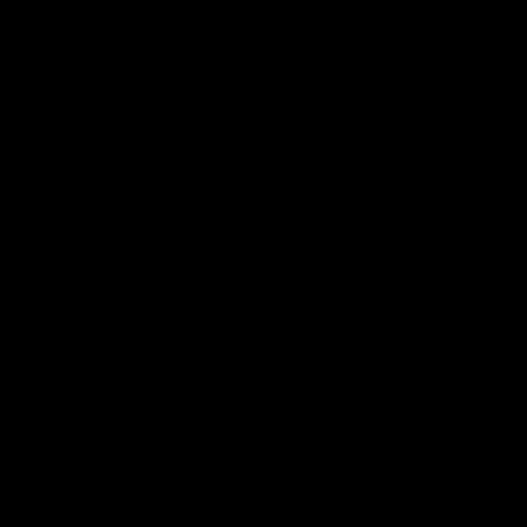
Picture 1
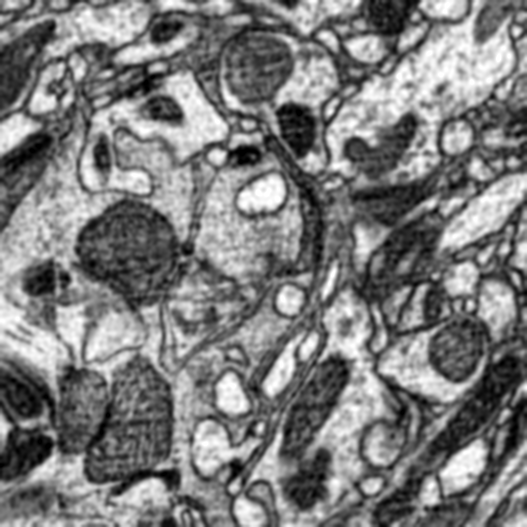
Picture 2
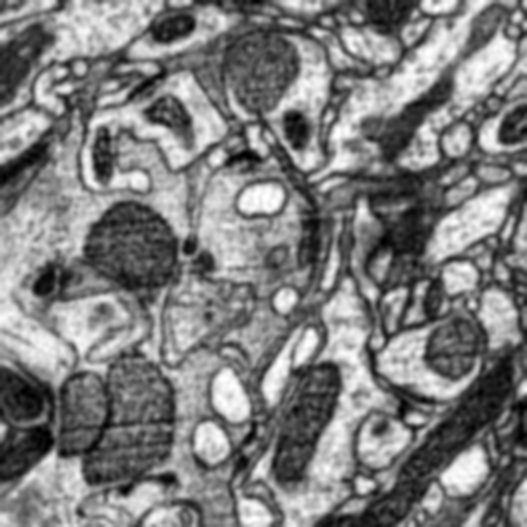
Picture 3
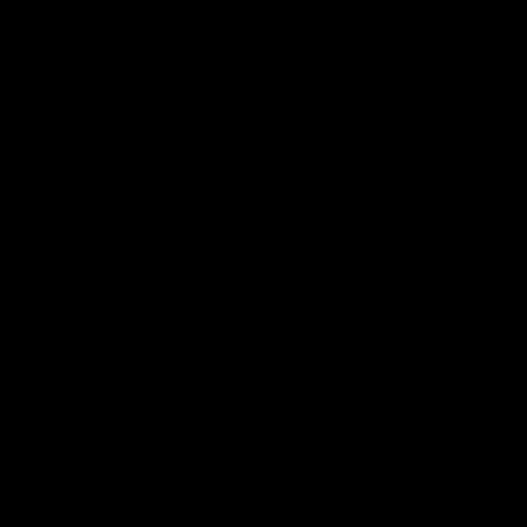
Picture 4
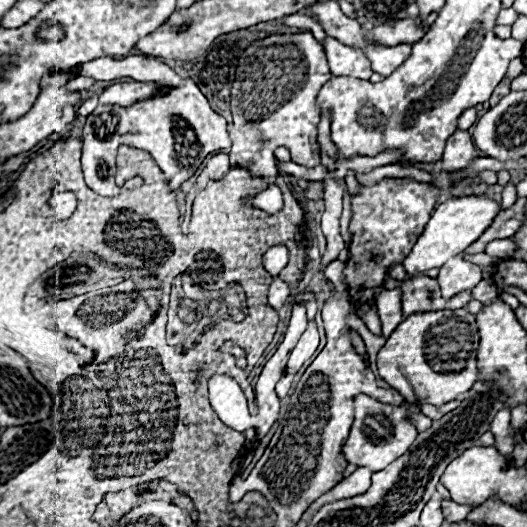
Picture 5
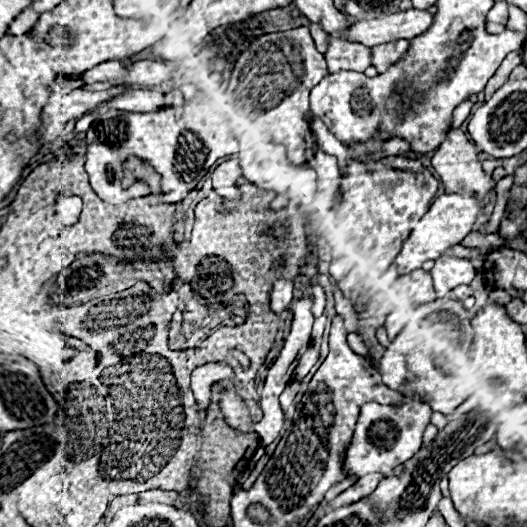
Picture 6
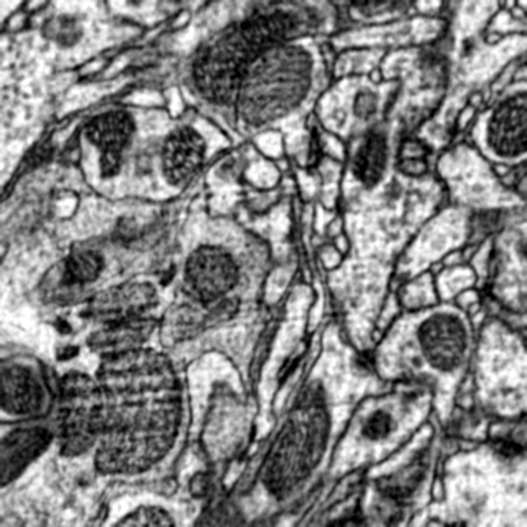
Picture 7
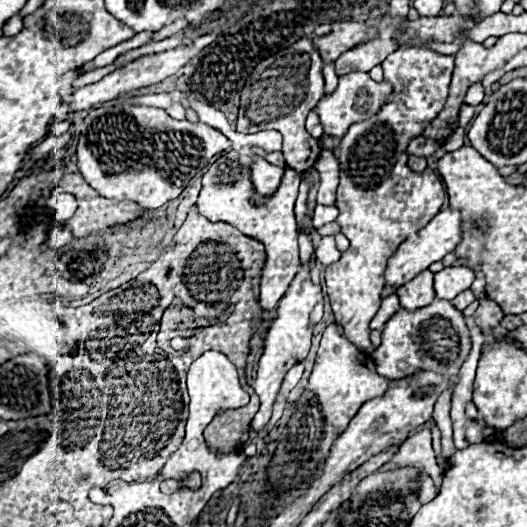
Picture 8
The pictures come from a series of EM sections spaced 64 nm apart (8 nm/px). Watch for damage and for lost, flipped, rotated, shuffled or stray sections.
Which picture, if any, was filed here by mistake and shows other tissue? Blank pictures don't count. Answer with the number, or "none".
none

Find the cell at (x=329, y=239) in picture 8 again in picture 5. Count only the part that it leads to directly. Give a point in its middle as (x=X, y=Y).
(x=308, y=460)

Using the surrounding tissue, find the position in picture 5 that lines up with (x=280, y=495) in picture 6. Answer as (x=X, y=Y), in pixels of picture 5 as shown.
(x=275, y=489)

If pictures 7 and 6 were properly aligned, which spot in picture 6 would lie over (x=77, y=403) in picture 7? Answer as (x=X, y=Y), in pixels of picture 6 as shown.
(x=82, y=409)

